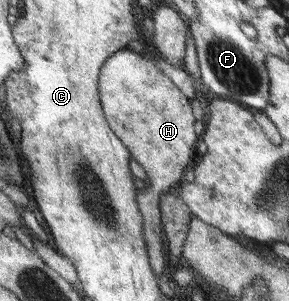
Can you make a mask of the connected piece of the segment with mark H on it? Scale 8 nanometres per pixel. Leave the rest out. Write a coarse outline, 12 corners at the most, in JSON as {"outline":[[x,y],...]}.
{"outline":[[134,50],[105,65],[110,125],[149,178],[150,265],[166,269],[161,197],[196,158],[191,100]]}

